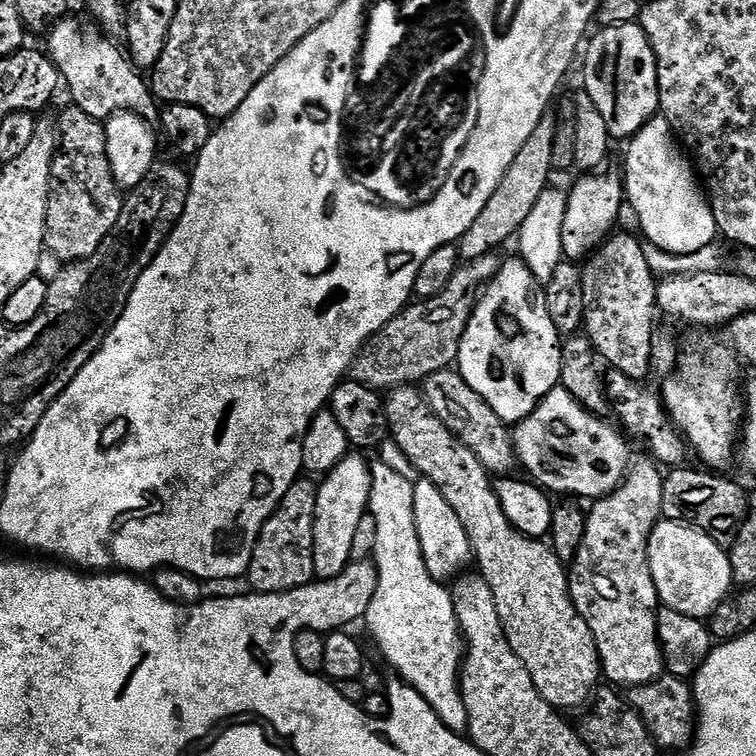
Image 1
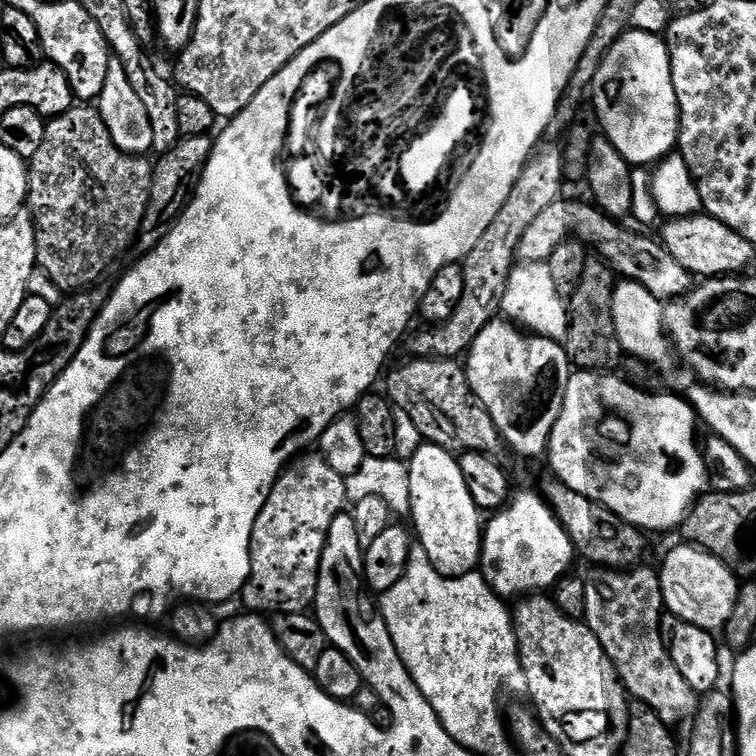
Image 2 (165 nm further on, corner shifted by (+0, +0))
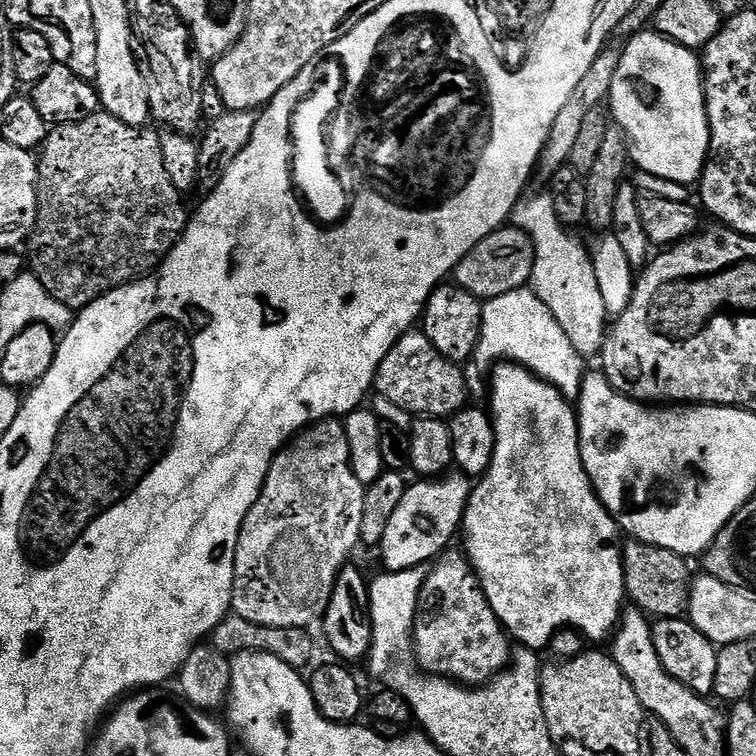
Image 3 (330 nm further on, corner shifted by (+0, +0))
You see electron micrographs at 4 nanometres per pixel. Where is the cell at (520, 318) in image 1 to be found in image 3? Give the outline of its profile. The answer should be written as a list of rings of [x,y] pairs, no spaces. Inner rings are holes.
[[[501,362],[490,375],[490,415],[496,445],[488,472],[475,481],[468,495],[462,525],[463,551],[480,580],[490,610],[517,645],[547,649],[554,634],[563,628],[572,628],[588,642],[607,641],[626,604],[624,557],[615,544],[617,517],[600,503],[584,469],[577,409],[555,386],[539,380],[520,364]]]

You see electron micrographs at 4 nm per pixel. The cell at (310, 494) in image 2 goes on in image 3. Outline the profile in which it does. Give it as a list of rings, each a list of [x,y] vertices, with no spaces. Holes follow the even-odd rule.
[[[339,419],[319,420],[297,432],[272,459],[258,502],[246,514],[234,558],[231,611],[258,626],[308,628],[323,617],[340,571],[360,544],[362,502],[366,485],[354,478],[350,444]]]

